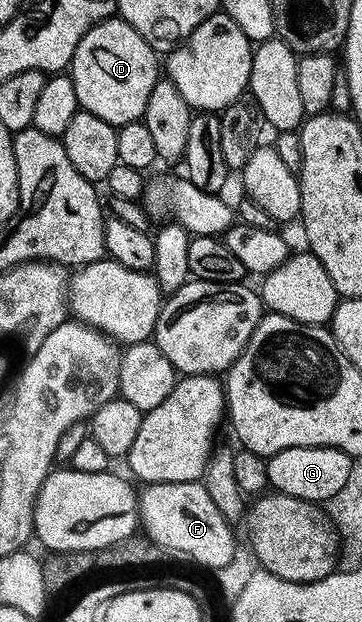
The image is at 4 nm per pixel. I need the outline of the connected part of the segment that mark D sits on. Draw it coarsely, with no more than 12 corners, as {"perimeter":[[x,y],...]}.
{"perimeter":[[112,18],[77,42],[80,109],[142,121],[161,78],[153,45]]}

